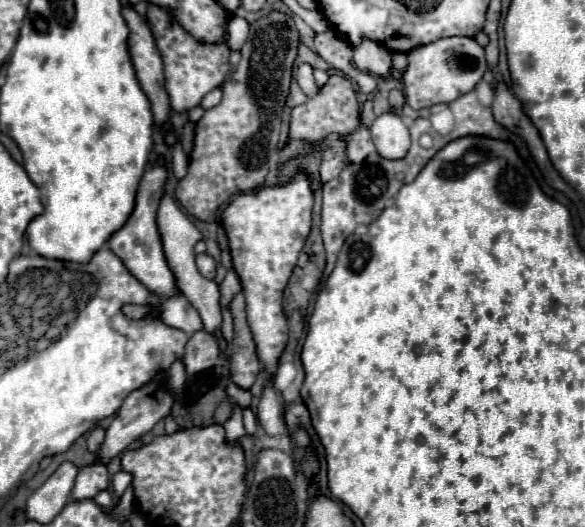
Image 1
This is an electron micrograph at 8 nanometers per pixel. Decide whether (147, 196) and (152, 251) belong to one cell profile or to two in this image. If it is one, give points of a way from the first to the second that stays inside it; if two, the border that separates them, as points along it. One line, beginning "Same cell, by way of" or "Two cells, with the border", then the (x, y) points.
Same cell, by way of (151, 224)

